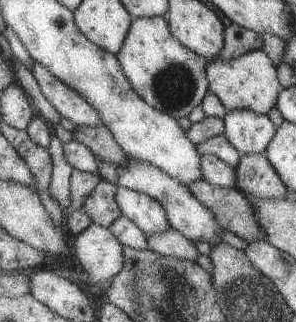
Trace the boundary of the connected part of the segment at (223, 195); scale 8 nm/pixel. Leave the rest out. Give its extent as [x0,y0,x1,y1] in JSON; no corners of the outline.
[187,178,265,243]

